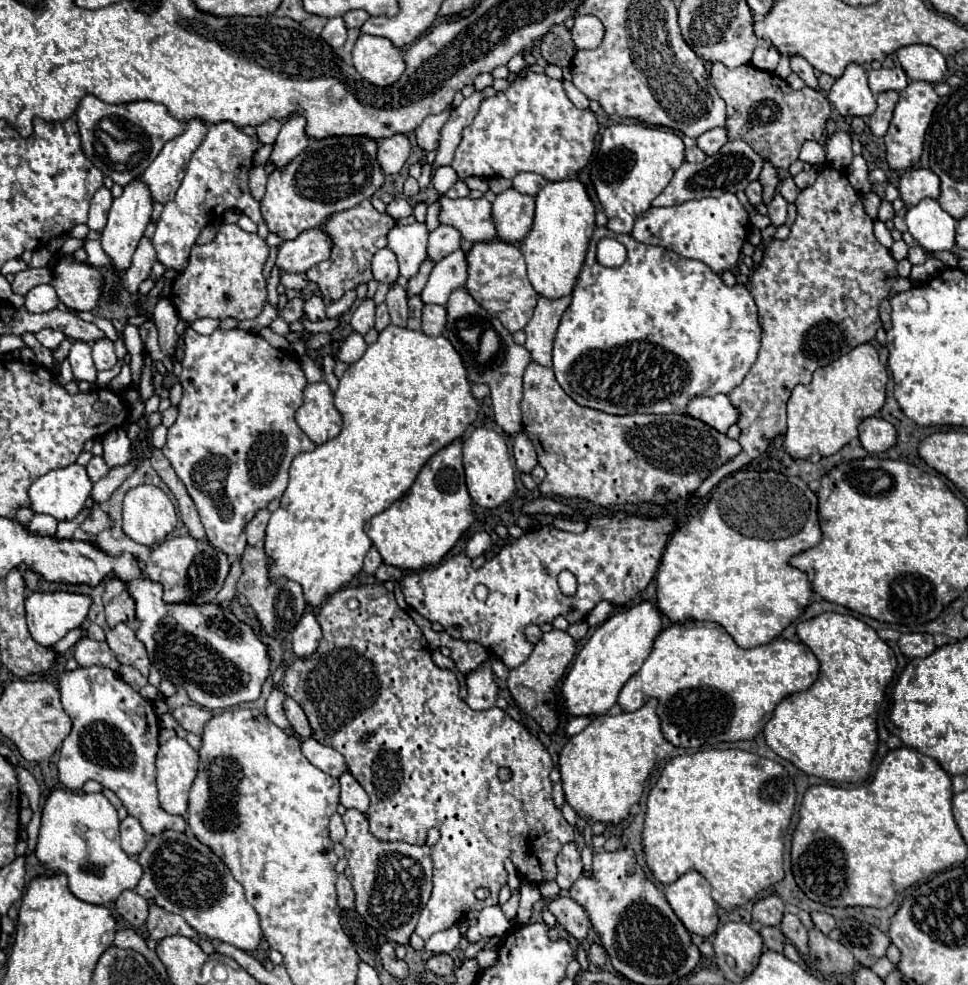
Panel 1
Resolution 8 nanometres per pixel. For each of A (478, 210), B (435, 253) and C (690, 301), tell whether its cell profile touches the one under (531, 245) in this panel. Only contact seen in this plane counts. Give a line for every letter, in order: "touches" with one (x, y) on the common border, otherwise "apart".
A: apart
B: apart
C: touches (583, 260)

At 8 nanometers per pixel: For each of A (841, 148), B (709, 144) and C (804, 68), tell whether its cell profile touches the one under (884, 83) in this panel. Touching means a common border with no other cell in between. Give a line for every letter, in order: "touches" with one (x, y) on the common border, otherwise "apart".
A: apart
B: apart
C: apart

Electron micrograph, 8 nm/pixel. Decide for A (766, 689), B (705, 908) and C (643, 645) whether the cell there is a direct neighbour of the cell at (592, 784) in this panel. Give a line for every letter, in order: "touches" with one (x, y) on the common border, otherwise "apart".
A: touches (655, 711)
B: apart
C: touches (600, 715)

